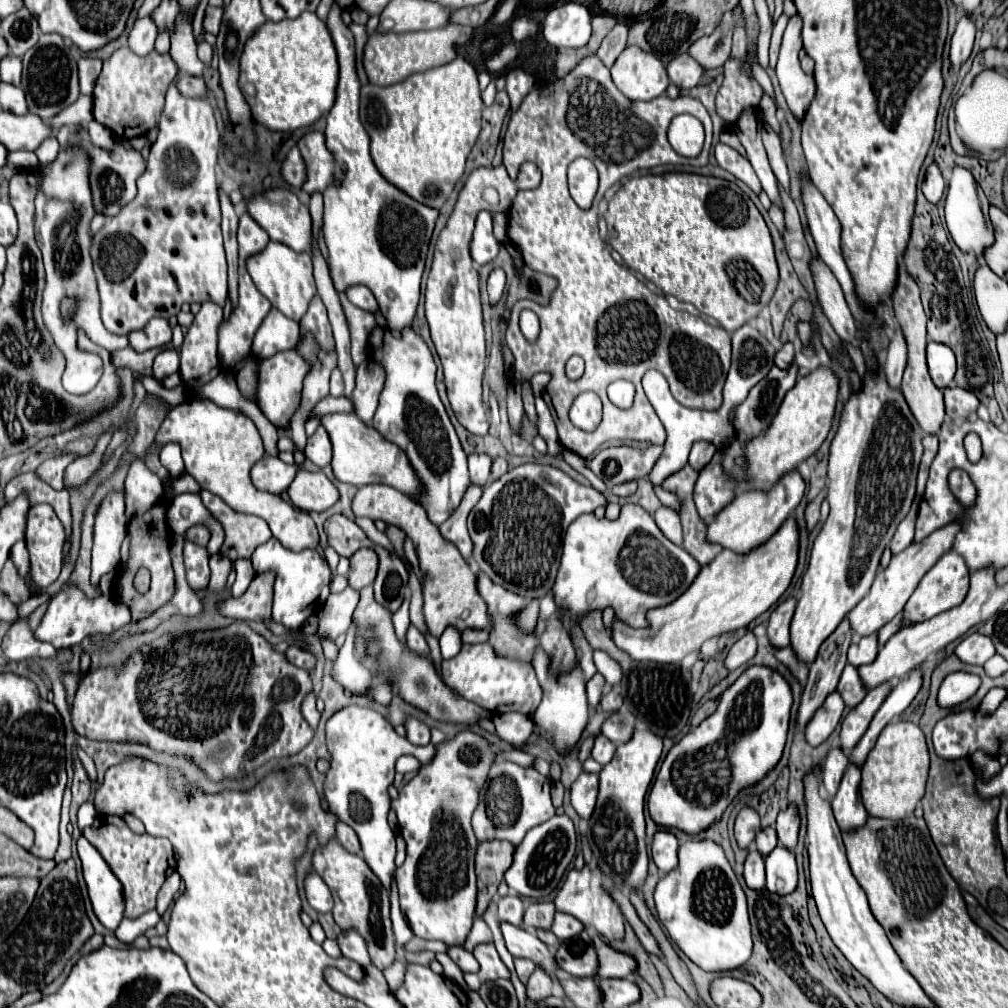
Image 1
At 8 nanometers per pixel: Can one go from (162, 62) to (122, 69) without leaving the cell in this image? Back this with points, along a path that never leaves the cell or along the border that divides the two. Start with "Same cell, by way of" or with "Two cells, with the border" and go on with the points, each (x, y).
Same cell, by way of (142, 61)

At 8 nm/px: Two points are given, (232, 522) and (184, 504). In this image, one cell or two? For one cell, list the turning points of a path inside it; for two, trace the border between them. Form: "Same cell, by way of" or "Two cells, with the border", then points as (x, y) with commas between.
Two cells, with the border (199, 490), (203, 505), (211, 511), (215, 519), (218, 519), (223, 524), (225, 542), (220, 552)

